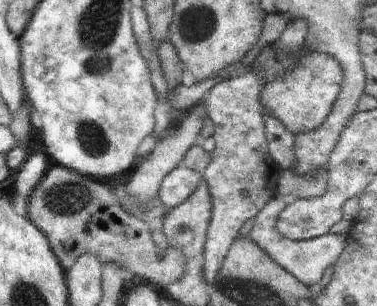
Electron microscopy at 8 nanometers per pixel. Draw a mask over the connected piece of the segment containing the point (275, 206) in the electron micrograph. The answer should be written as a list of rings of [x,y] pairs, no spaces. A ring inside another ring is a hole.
[[[275,194],[266,206],[255,217],[254,225],[250,229],[250,239],[268,255],[268,259],[272,259],[274,263],[278,263],[284,271],[288,271],[290,275],[296,277],[303,285],[308,287],[316,285],[324,277],[324,273],[331,265],[336,265],[338,257],[344,251],[347,244],[346,235],[324,235],[322,237],[313,238],[312,240],[303,240],[294,242],[285,239],[275,229],[276,219],[278,215],[287,207],[283,196]]]

